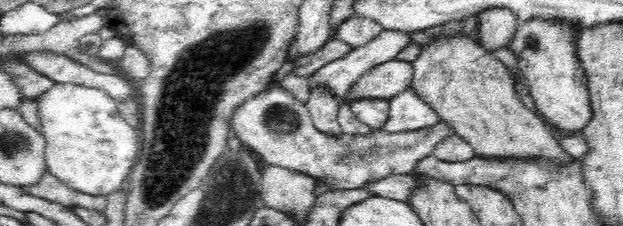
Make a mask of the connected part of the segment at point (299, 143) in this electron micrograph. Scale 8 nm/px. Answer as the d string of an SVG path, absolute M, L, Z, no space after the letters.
M272 82L262 92L238 105L230 118L230 127L234 136L243 143L244 148L258 153L264 161L272 166L280 166L286 170L306 173L317 182L327 184L333 190L354 190L365 188L370 182L378 182L390 175L408 175L428 156L433 155L439 142L455 135L448 123L440 120L436 126L422 130L388 133L373 131L368 135L352 135L343 133L340 136L320 133L314 127L307 105L298 101L294 94L288 92L278 82Z

